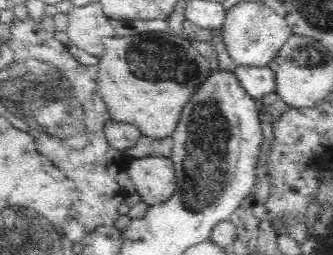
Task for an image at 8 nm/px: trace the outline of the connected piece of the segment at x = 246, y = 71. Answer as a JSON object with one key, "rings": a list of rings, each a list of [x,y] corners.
{"rings":[[[236,65],[233,72],[254,98],[275,91],[274,72],[269,65]]]}

